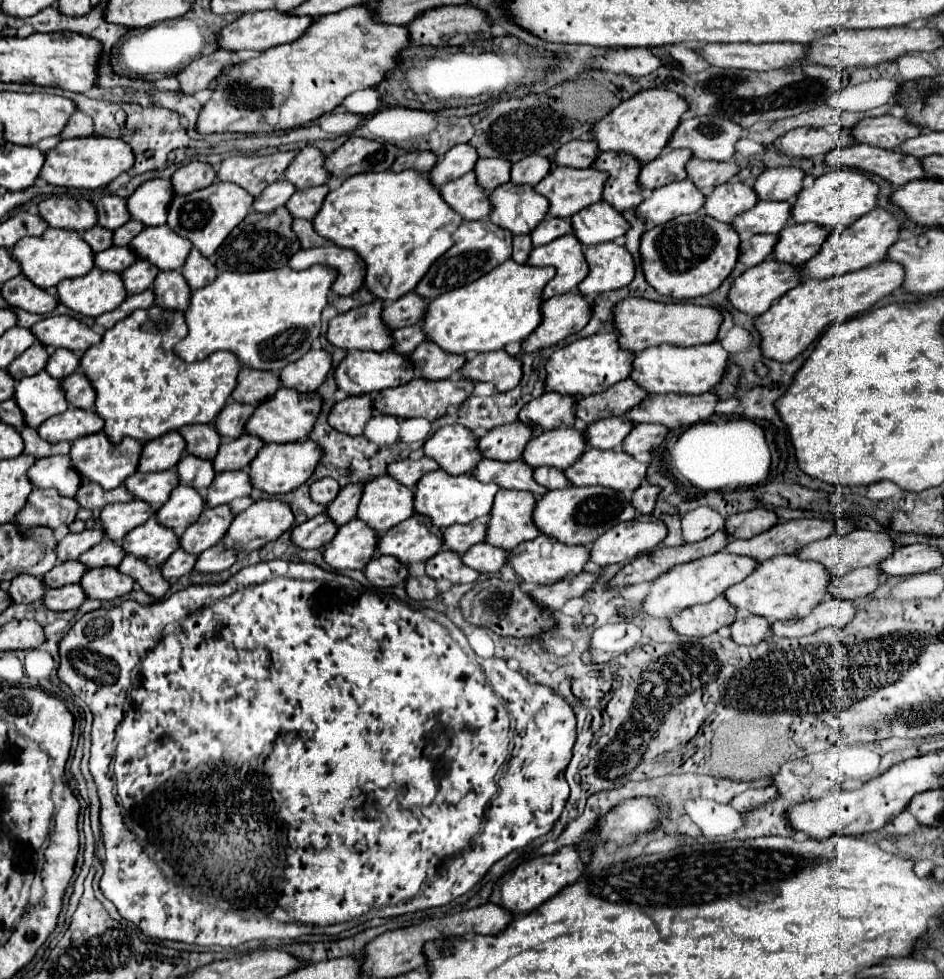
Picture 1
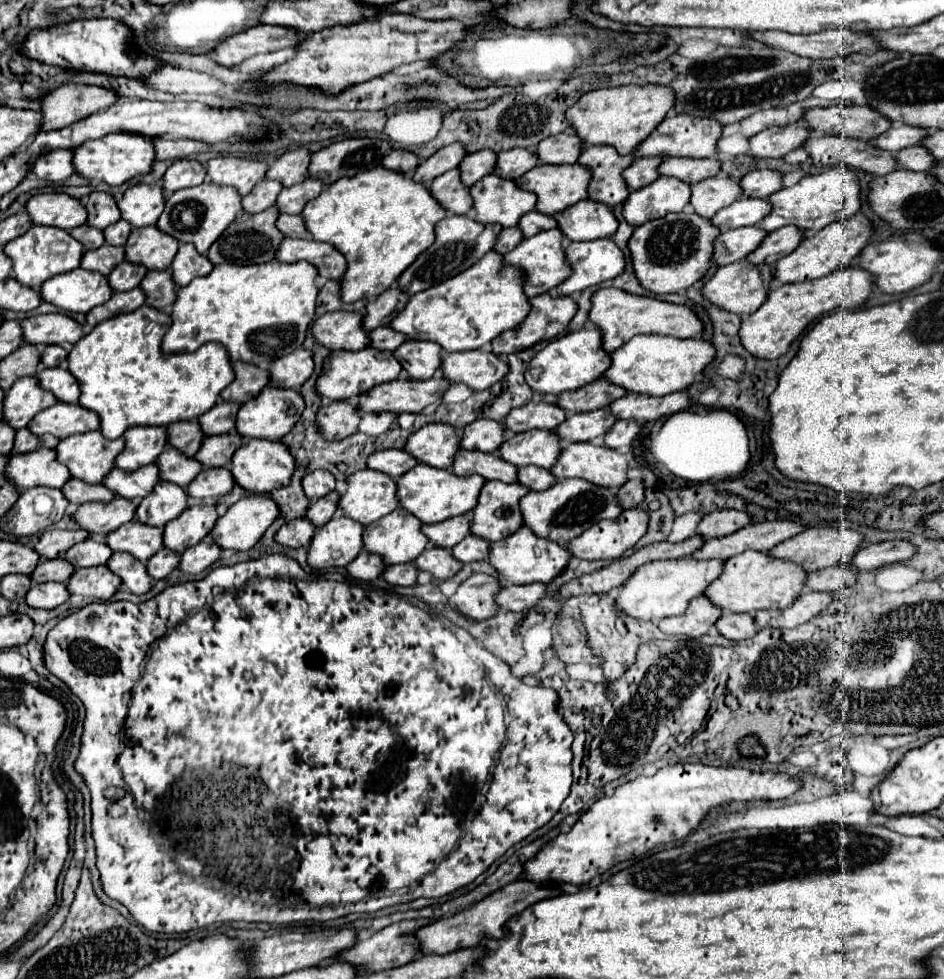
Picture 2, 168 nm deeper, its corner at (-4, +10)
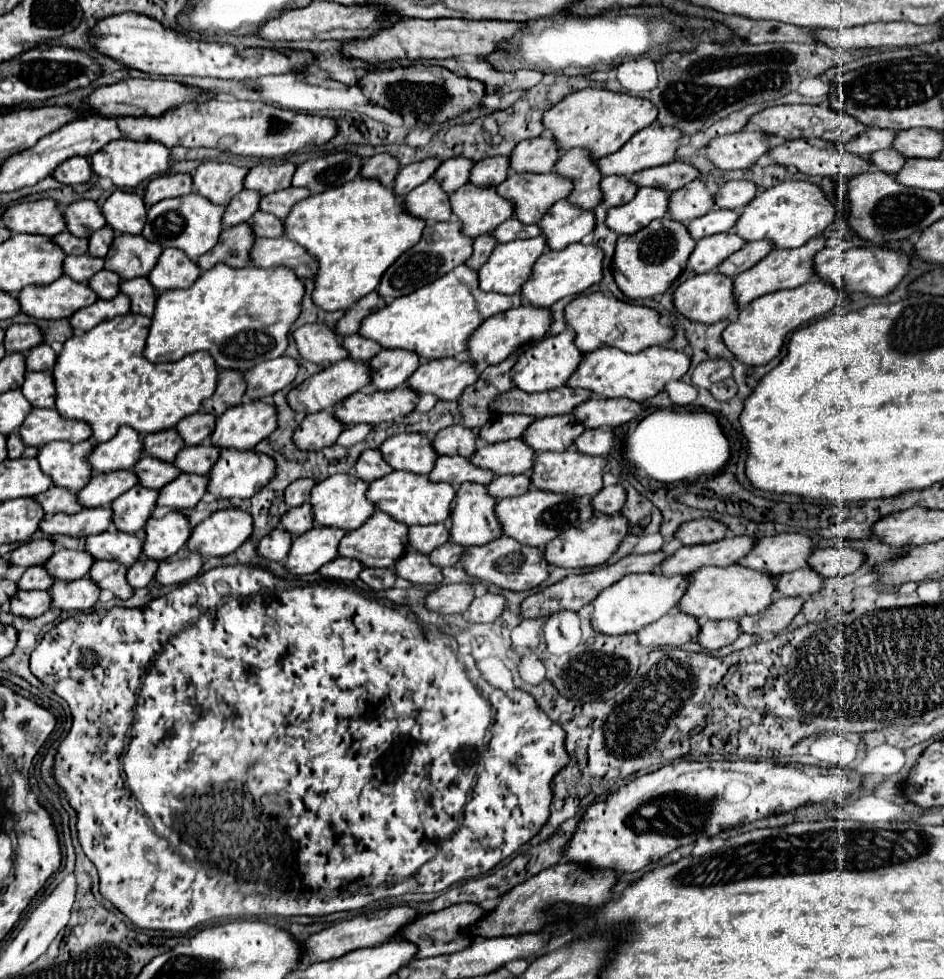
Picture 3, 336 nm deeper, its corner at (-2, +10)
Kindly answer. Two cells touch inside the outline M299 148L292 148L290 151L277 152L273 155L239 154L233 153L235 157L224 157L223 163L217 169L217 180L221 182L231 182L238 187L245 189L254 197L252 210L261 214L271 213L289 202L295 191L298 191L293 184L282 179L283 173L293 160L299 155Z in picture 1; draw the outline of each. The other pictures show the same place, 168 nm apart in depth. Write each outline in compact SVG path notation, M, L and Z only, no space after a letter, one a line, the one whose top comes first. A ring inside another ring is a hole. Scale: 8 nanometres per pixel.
M292 148L290 151L277 152L273 155L256 155L256 154L239 154L233 153L235 157L224 157L223 163L217 169L217 180L221 182L231 182L237 184L238 187L245 189L253 197L257 197L263 190L271 185L274 181L282 179L283 173L289 165L293 164L293 160L299 155L299 148Z
M278 179L266 187L260 195L254 197L252 210L261 214L271 213L289 202L293 193L298 191L285 179Z

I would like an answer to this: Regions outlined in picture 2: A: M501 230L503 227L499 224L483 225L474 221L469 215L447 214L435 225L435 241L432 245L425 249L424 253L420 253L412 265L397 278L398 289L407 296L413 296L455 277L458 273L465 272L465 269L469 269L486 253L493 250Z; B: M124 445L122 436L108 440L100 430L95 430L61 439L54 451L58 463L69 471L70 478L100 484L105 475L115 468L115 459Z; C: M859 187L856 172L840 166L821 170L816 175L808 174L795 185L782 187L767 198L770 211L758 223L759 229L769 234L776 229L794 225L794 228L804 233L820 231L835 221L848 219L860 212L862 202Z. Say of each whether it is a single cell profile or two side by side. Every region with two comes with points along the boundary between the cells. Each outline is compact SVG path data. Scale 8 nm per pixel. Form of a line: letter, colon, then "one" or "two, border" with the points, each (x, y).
A: one
B: one
C: one

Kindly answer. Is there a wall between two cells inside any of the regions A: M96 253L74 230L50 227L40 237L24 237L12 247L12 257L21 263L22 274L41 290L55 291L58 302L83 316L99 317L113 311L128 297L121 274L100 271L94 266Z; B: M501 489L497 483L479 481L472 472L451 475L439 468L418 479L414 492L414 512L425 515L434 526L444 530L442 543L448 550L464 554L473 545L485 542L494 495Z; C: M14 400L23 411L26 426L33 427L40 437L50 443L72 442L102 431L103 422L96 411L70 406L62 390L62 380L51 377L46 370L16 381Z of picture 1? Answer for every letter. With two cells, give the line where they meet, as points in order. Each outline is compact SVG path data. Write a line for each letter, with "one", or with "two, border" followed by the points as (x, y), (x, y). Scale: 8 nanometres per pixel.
A: two, border (95, 267), (80, 276), (63, 279), (56, 286), (55, 290)
B: two, border (486, 519), (480, 517), (468, 523), (453, 523), (444, 530)
C: two, border (69, 405), (63, 412), (47, 418), (37, 429)

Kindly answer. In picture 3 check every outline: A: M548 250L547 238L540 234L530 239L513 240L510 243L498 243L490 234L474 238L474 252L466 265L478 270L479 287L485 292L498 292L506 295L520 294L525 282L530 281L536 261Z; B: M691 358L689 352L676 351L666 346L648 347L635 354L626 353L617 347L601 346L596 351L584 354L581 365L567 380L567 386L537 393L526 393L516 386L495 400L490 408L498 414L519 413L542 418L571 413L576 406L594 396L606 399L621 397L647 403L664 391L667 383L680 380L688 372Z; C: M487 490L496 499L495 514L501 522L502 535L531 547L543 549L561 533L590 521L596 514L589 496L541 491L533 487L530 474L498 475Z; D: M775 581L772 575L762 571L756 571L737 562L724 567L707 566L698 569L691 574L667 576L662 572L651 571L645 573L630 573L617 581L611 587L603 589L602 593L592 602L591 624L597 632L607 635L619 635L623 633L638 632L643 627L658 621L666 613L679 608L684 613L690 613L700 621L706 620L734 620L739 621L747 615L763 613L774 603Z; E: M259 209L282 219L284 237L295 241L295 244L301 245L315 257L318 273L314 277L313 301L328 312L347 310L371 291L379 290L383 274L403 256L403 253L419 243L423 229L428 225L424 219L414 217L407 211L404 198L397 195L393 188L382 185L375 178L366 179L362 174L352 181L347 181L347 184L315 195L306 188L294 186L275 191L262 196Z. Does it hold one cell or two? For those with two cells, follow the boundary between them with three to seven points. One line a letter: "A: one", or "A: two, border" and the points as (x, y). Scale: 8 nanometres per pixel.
A: two, border (498, 243), (488, 257), (478, 270)
B: two, border (567, 386), (587, 388), (594, 395)
C: two, border (532, 487), (517, 496), (508, 496), (496, 500)
D: two, border (690, 574), (688, 587), (676, 605), (677, 607)
E: two, border (311, 195), (299, 200), (290, 209), (284, 220)

